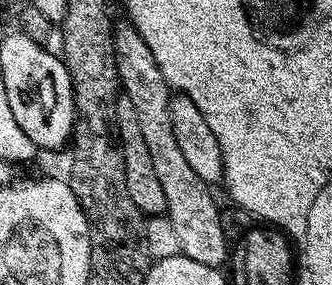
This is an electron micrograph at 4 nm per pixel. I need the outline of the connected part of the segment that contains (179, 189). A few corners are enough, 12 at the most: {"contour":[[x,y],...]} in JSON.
{"contour":[[115,25],[132,100],[181,253],[225,267],[211,187],[176,144],[172,91],[135,26]]}

